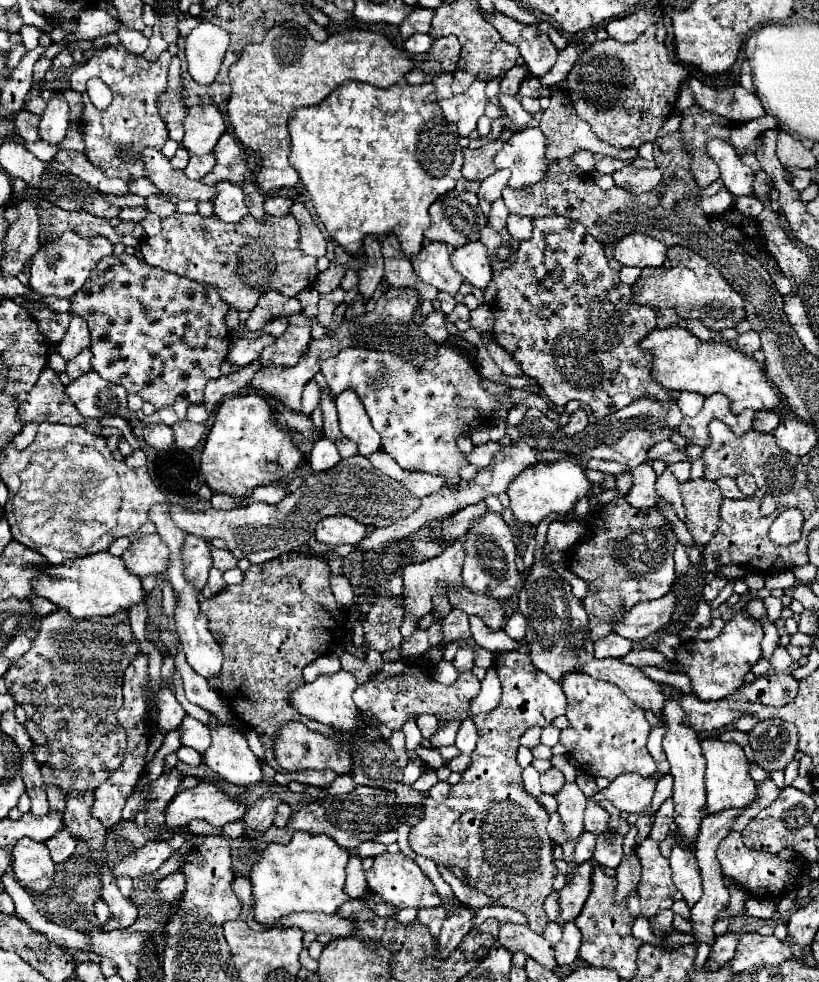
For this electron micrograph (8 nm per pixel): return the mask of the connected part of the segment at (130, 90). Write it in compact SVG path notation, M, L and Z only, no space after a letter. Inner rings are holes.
M116 45L94 49L94 55L88 61L74 67L70 75L70 87L78 91L84 99L84 113L80 125L84 133L86 155L90 163L98 167L106 177L118 177L126 183L146 177L140 153L148 147L160 151L168 141L168 129L158 111L158 99L162 93L166 93L168 65L168 51L164 51L156 61L146 61L142 55L128 53L124 45ZM92 77L100 77L114 93L114 99L106 109L94 107L88 97L86 81ZM124 155L128 159L124 159Z

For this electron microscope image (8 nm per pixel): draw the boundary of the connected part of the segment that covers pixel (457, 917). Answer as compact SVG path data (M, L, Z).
M460 905L456 911L448 913L440 931L440 953L438 957L448 957L450 951L454 951L456 945L460 945L462 937L470 931L472 919L474 919L474 909Z

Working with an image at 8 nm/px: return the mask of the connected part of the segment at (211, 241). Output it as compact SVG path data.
M174 213L162 219L162 231L158 235L146 237L140 243L140 251L144 255L144 261L150 263L152 267L186 275L198 283L214 285L222 293L222 299L238 311L252 311L258 297L266 293L268 287L286 297L296 297L300 291L312 287L318 277L316 257L308 257L298 249L298 221L292 215L286 217L266 215L264 221L256 221L252 215L248 215L240 223L224 223L216 215L204 217L200 213L194 215Z

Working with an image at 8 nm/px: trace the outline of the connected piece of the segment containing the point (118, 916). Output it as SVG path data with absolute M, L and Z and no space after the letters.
M100 869L100 879L102 879L102 897L110 907L110 921L102 927L104 931L114 931L114 929L126 929L130 927L136 917L138 917L138 907L126 899L120 889L116 887L116 879L108 869Z

